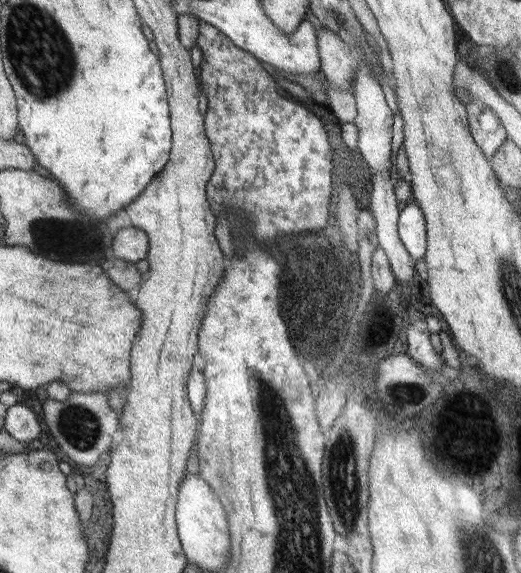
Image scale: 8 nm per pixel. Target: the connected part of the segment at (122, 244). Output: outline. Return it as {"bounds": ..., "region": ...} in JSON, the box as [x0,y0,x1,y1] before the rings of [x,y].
{"bounds":[114,226,149,264],"region":[[[134,226],[118,230],[114,236],[114,257],[136,264],[147,259],[149,239],[146,233]]]}

